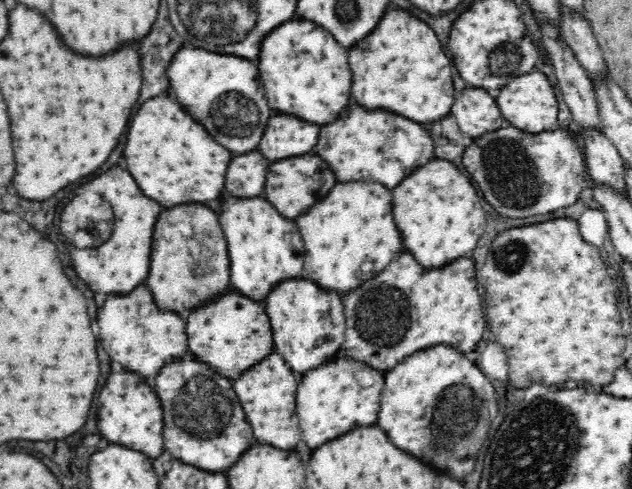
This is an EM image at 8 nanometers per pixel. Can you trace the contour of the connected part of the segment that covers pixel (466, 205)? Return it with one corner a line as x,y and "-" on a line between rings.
431,161
403,179
393,189
393,217
405,249
427,269
439,269
457,257
469,257
485,223
485,211
479,205
475,187
449,161

